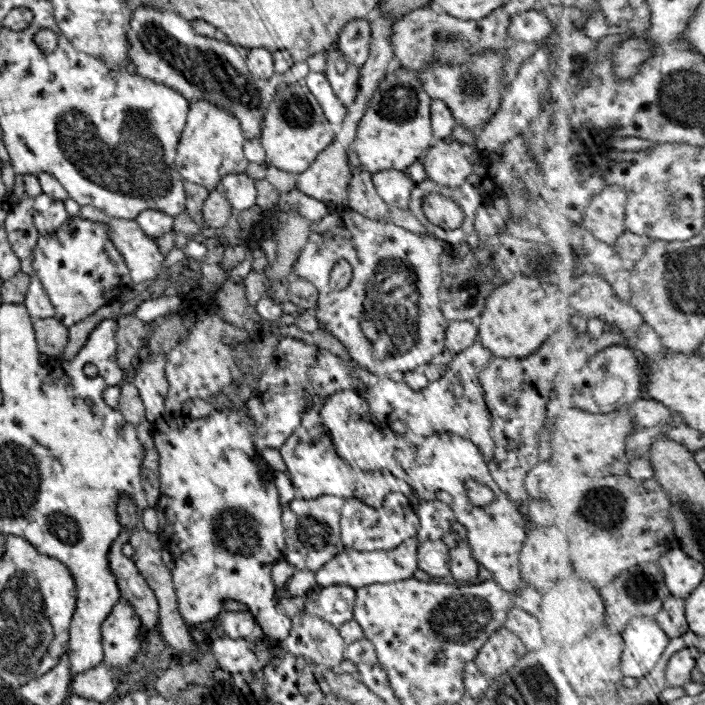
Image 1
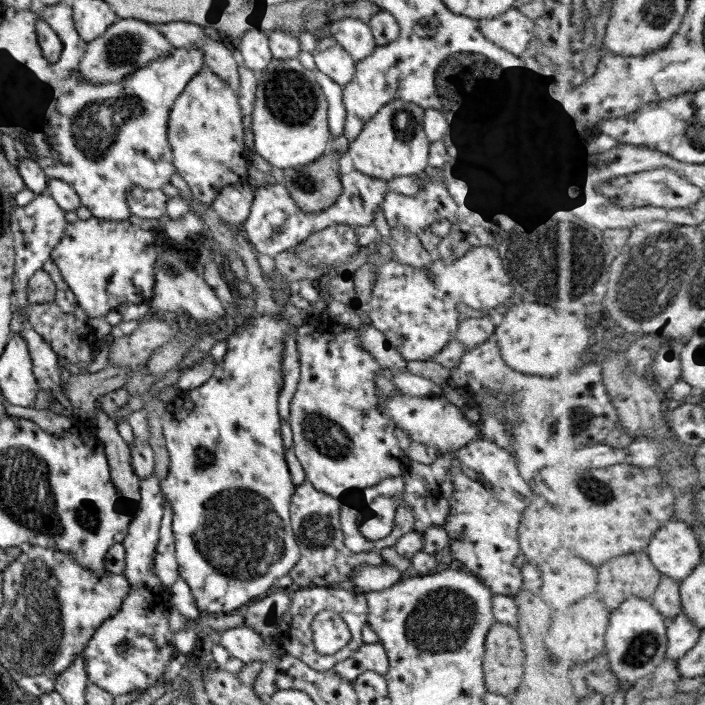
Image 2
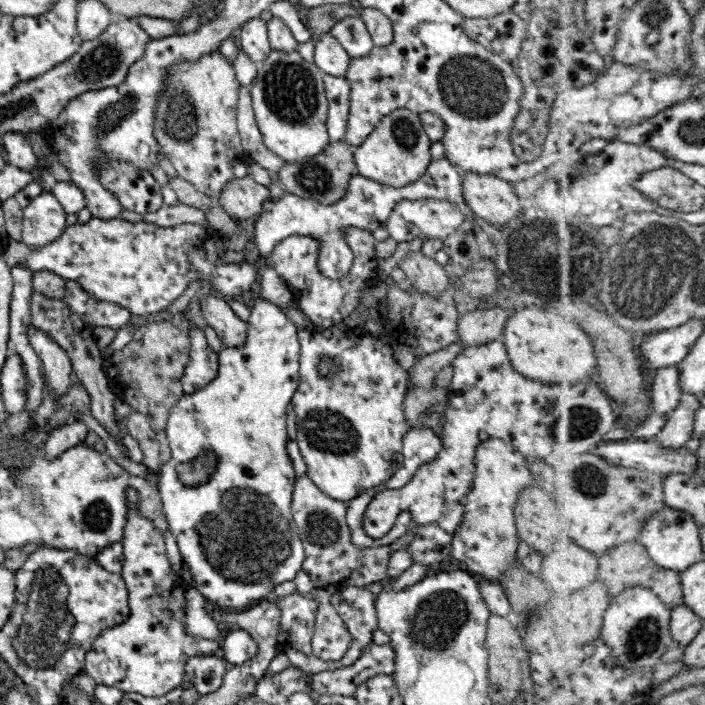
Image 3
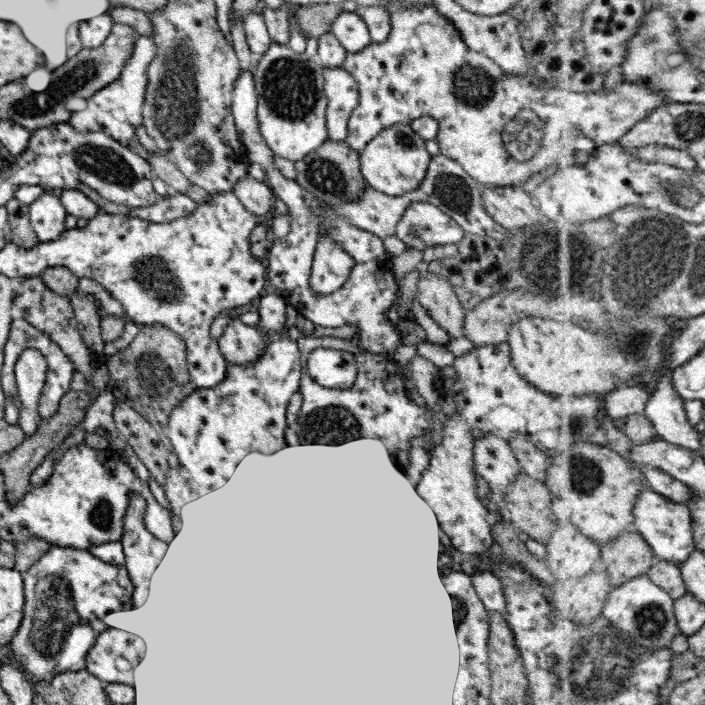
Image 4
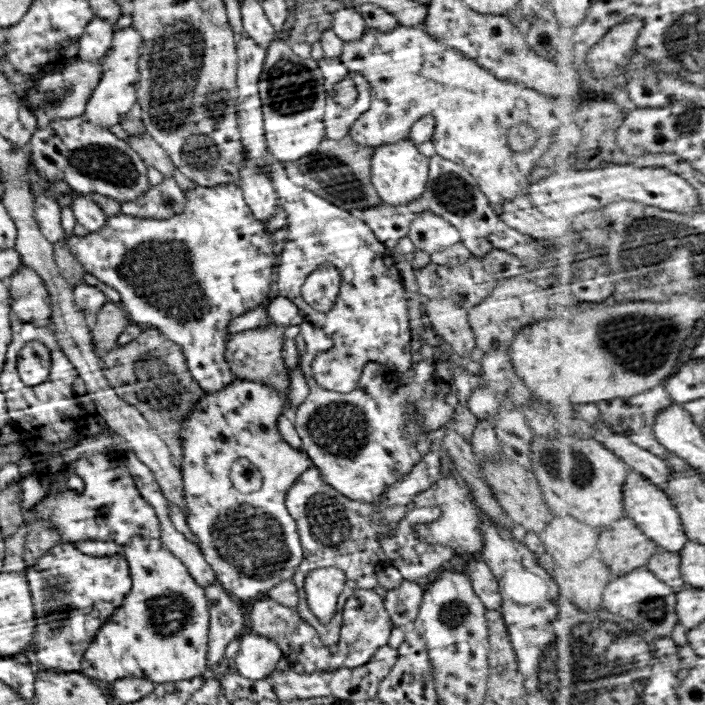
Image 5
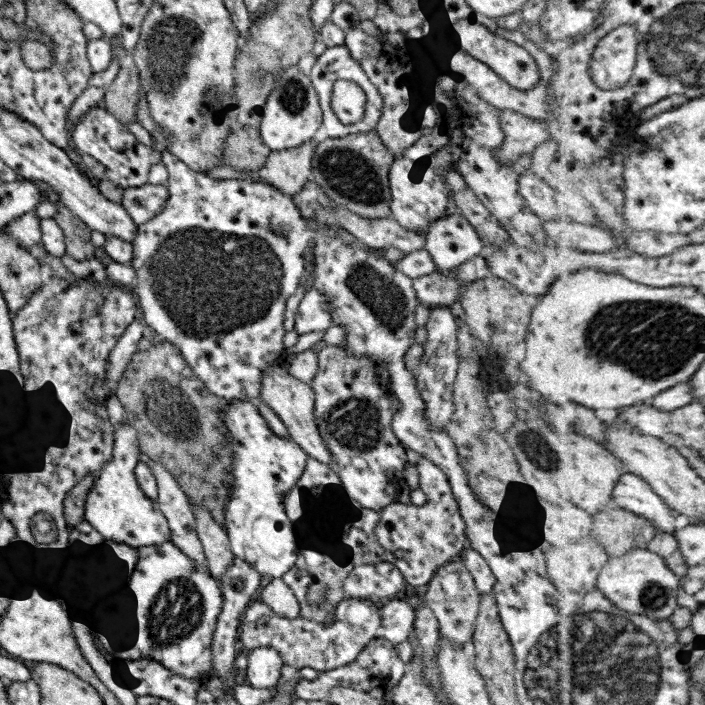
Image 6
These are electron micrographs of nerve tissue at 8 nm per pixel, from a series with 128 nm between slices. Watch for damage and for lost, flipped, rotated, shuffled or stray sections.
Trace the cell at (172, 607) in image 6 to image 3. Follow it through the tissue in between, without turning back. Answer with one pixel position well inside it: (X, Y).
(146, 655)

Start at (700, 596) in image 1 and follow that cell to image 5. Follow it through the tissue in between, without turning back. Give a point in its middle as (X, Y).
(703, 568)

